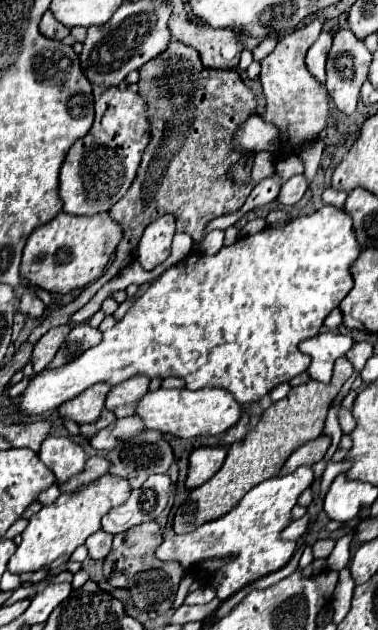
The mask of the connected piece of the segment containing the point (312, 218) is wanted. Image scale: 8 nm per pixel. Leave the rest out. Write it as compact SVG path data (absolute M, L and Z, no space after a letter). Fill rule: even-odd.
M324 205L312 215L294 217L284 227L266 227L256 235L240 237L236 243L222 247L216 255L190 253L150 283L148 289L134 299L128 313L116 321L112 329L102 333L98 345L64 367L34 375L22 393L20 411L38 415L60 407L96 383L118 385L136 375L146 375L150 379L180 377L186 381L188 389L220 387L230 391L240 405L260 401L276 385L308 369L310 357L300 353L298 343L318 335L328 313L336 309L352 289L354 279L350 267L358 255L360 245L354 237L352 219L332 205Z

